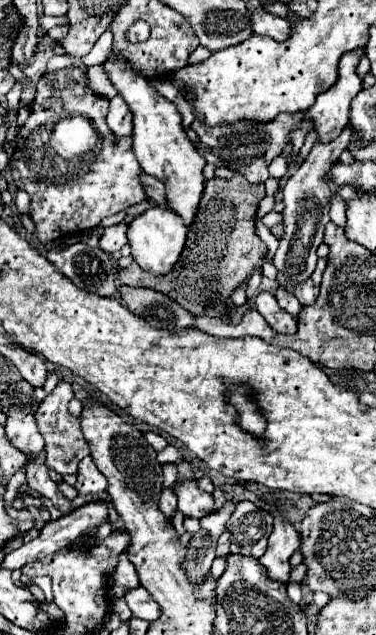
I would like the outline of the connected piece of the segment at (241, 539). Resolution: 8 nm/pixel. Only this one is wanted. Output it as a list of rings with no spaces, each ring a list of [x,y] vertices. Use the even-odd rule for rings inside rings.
[[[252,501],[238,503],[226,529],[230,531],[230,551],[234,555],[250,555],[260,559],[266,551],[266,541],[272,531],[272,513],[256,507]]]

